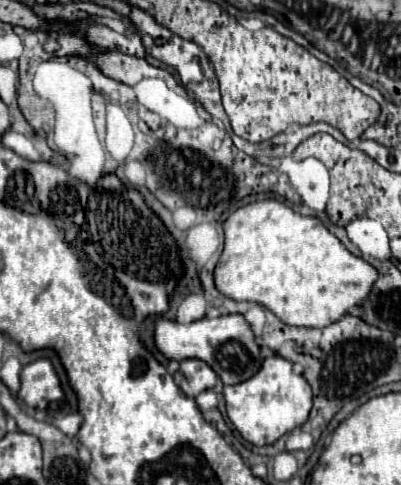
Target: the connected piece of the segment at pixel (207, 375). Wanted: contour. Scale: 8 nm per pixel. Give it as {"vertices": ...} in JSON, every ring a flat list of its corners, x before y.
{"vertices":[[195,358,183,360,179,370,183,374,183,380,181,380,179,386,189,398,195,398,203,390,213,388,219,380,219,376,213,372,213,368,209,364,205,364,203,360,195,360]]}

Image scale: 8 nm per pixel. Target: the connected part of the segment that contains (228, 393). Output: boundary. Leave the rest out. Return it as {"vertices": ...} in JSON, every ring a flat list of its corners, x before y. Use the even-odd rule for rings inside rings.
{"vertices":[[281,356,265,358,261,370,245,380,243,384,225,386,223,388,227,414,233,426,241,432,241,436,255,444,255,446,267,446,277,442,281,436,293,432,295,428,301,428,311,414,311,386,303,376,293,372,293,364]]}

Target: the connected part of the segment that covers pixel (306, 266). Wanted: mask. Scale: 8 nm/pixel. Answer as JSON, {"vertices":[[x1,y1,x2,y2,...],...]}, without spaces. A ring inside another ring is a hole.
{"vertices":[[261,200,227,218,225,248,215,268,215,286,227,298,265,306,289,326,325,328,367,298,375,276,379,272,353,256,327,232,319,218,295,214,277,200]]}

